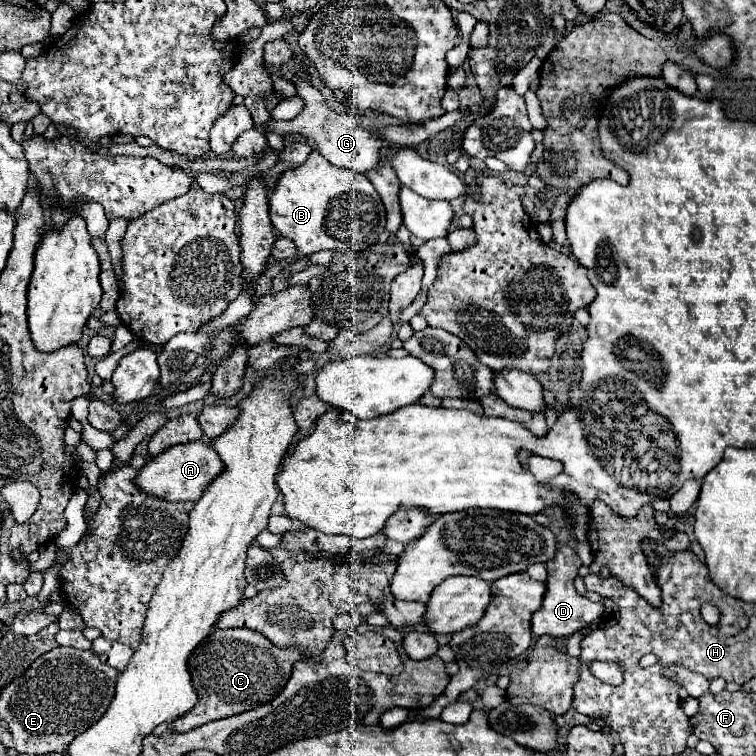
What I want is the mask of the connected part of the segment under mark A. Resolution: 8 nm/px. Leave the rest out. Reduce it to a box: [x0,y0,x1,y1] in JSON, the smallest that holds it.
[134,441,224,501]

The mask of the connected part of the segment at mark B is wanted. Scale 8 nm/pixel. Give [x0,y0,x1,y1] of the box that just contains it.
[270,149,386,257]

